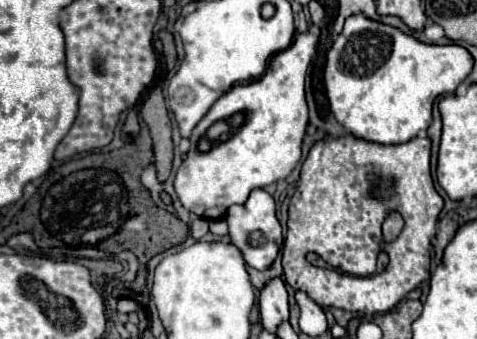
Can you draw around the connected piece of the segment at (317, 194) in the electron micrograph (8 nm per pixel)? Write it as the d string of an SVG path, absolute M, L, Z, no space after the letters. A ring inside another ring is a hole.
M349 133L317 141L301 165L293 199L290 201L287 196L281 204L279 220L284 235L287 229L285 247L280 248L276 260L267 270L246 267L253 286L261 290L267 281L285 273L285 281L293 289L305 291L317 305L339 307L367 317L395 307L395 303L411 289L429 279L429 249L437 217L443 209L443 199L431 179L429 157L431 139L427 135L417 135L417 139L399 143L397 147L365 143L365 139L353 139ZM391 211L403 217L405 229L393 243L383 243L381 223ZM381 249L389 253L389 265L377 275L371 273L371 267L375 267ZM309 251L315 251L327 263L341 263L341 267L321 269L319 279L319 267L305 261ZM337 269L345 271L345 279L339 281Z

